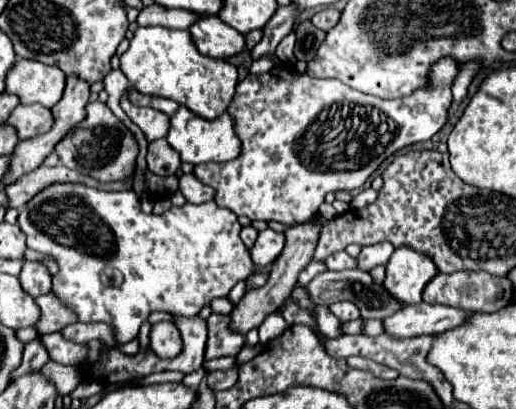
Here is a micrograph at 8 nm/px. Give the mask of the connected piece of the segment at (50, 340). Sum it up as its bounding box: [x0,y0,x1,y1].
[43,332,87,364]

